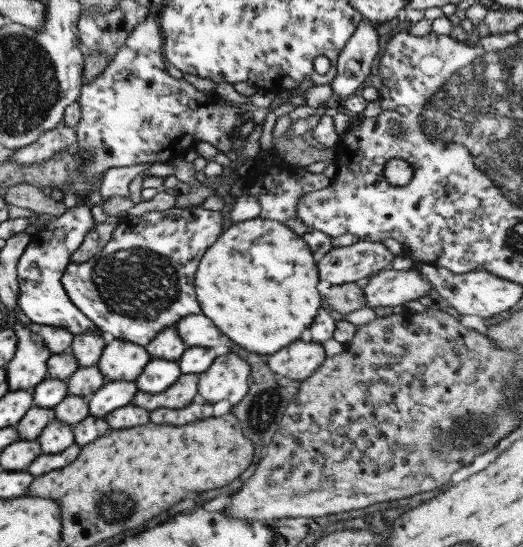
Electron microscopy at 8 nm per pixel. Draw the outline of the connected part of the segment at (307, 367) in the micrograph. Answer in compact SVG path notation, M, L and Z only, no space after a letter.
M297 339L285 349L279 349L279 352L267 356L267 363L274 374L300 382L319 368L323 358L325 355L321 343L303 342Z

